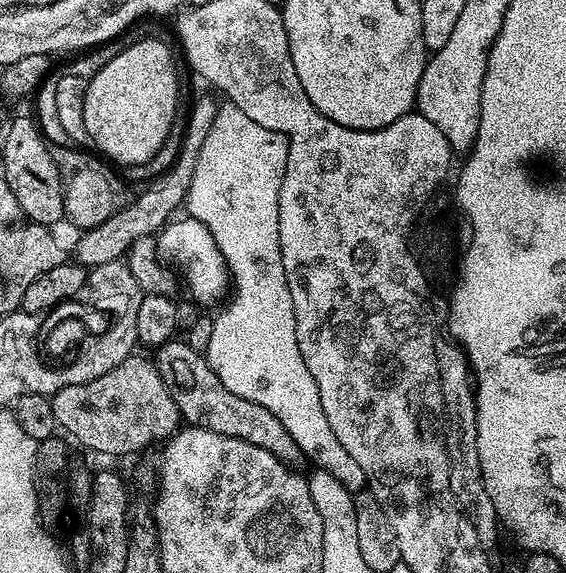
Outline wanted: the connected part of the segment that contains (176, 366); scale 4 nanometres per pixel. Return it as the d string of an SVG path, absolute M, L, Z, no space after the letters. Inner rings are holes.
M174 339L163 343L156 348L153 362L177 404L180 418L188 426L209 429L210 432L221 433L221 437L249 441L249 445L257 445L257 449L269 449L269 453L288 465L295 465L301 459L299 447L293 437L289 437L281 421L277 421L277 417L273 417L273 413L262 405L253 405L253 401L245 401L245 397L229 393L217 373L213 372L206 356L184 340Z

